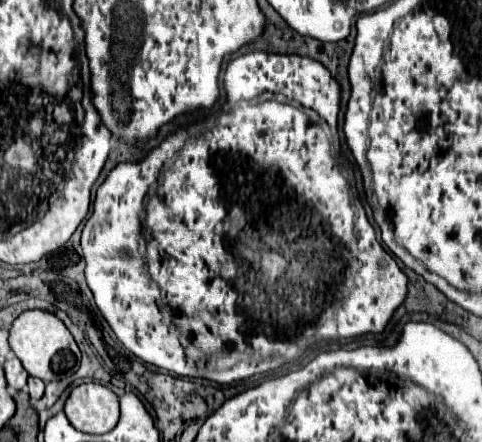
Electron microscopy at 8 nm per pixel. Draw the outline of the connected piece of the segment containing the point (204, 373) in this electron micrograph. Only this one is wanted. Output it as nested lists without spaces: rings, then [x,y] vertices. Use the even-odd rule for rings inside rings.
[[[249,52],[245,56],[235,58],[227,66],[225,78],[227,78],[225,88],[227,88],[227,94],[229,94],[229,102],[221,107],[219,114],[215,114],[211,118],[211,124],[215,124],[215,126],[205,132],[206,120],[203,123],[203,119],[199,119],[199,135],[201,136],[198,136],[197,121],[191,121],[186,126],[174,126],[173,131],[167,134],[166,138],[160,142],[155,150],[149,152],[149,156],[143,162],[117,164],[117,168],[113,168],[109,172],[109,176],[107,176],[107,180],[99,186],[97,196],[95,196],[95,204],[93,204],[95,206],[93,216],[87,220],[87,224],[83,228],[83,236],[81,236],[83,256],[85,256],[85,262],[87,262],[87,268],[85,268],[87,284],[89,284],[91,292],[93,292],[93,296],[95,296],[95,302],[97,302],[101,314],[105,316],[105,320],[109,322],[109,326],[113,328],[113,332],[117,334],[117,338],[123,342],[123,346],[127,350],[131,350],[135,356],[139,356],[141,360],[145,360],[149,364],[155,364],[157,368],[163,368],[163,370],[167,370],[167,372],[171,372],[175,376],[188,378],[202,377],[202,379],[206,380],[209,380],[209,371],[206,369],[205,360],[193,360],[189,358],[189,353],[185,351],[185,348],[179,342],[181,336],[191,338],[193,342],[197,342],[197,346],[203,350],[205,356],[213,356],[215,352],[219,352],[225,342],[235,344],[241,350],[245,350],[249,346],[249,348],[253,348],[255,352],[261,354],[261,362],[265,362],[266,369],[268,369],[267,372],[269,372],[269,366],[279,368],[283,362],[291,362],[291,360],[299,358],[309,346],[319,341],[355,338],[361,336],[361,334],[367,334],[367,332],[381,332],[387,326],[389,318],[393,316],[393,310],[407,296],[407,276],[399,270],[397,262],[375,240],[375,230],[367,222],[367,218],[361,212],[361,208],[359,208],[359,214],[355,218],[355,230],[357,230],[355,236],[357,236],[357,248],[359,248],[357,258],[359,258],[359,262],[356,256],[349,259],[347,246],[353,240],[351,196],[349,196],[349,188],[347,188],[345,176],[337,170],[335,160],[329,154],[329,140],[327,140],[327,136],[323,132],[323,128],[326,129],[330,137],[331,147],[340,147],[338,135],[339,84],[327,72],[327,68],[323,68],[323,64],[319,64],[319,62],[311,60],[311,58],[303,58],[303,56],[283,56],[283,54]],[[196,131],[197,138],[191,138],[189,142],[186,142],[192,133]],[[161,170],[163,170],[163,184],[157,188],[157,194],[151,196],[151,208],[153,208],[153,218],[155,218],[153,220],[153,230],[147,232],[149,234],[149,238],[147,238],[147,254],[141,256],[141,252],[139,252],[139,240],[143,237],[144,230],[143,221],[141,222],[139,219],[139,212],[143,208],[149,188],[159,182]],[[247,202],[253,202],[253,212],[247,210],[247,206],[245,206]],[[313,280],[321,282],[321,286],[317,286],[317,288],[323,288],[323,292],[307,292],[307,286]]]

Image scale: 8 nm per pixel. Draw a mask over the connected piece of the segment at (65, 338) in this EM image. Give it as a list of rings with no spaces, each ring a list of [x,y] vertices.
[[[27,310],[19,314],[9,332],[9,344],[15,356],[21,360],[23,368],[31,374],[41,378],[43,382],[63,380],[77,372],[81,362],[81,350],[77,348],[71,332],[67,326],[47,310]]]

